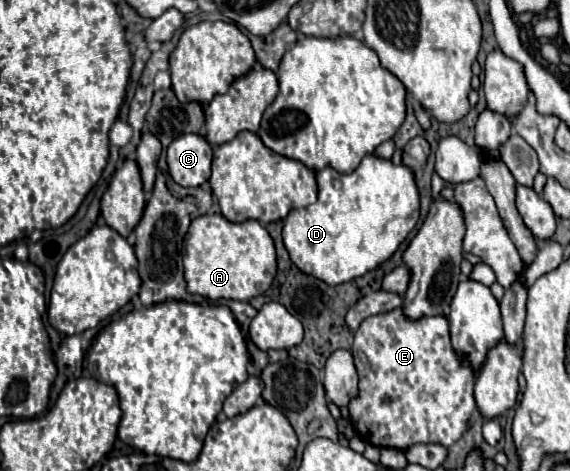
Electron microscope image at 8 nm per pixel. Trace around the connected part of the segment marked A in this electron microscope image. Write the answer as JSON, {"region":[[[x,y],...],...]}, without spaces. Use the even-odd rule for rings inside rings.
{"region":[[[206,213],[190,223],[186,235],[184,277],[190,293],[208,299],[250,301],[268,291],[276,275],[276,251],[270,233],[258,221],[230,223],[220,213]]]}

